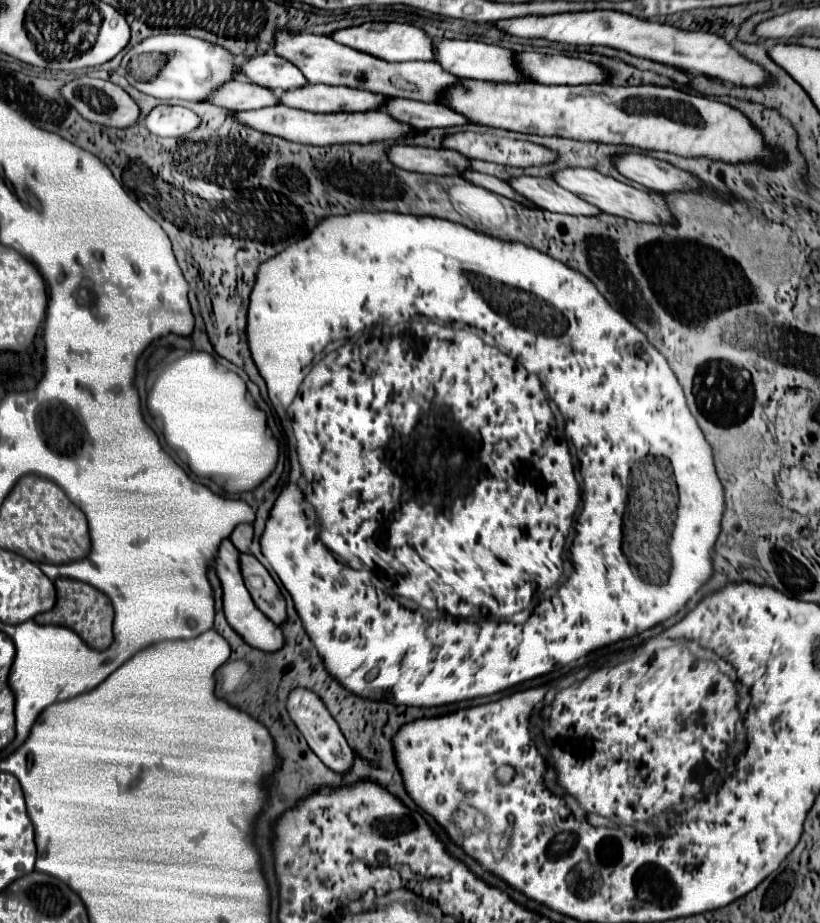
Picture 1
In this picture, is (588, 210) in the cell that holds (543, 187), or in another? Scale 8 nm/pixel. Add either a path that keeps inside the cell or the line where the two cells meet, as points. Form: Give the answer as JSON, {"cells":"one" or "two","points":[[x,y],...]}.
{"cells":"one","points":[[549,186]]}

